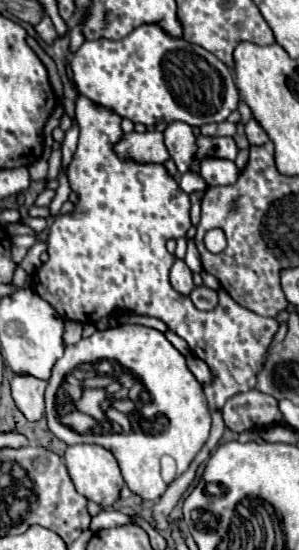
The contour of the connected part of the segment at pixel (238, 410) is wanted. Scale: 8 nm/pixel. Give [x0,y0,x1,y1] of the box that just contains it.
[221,390,283,434]

